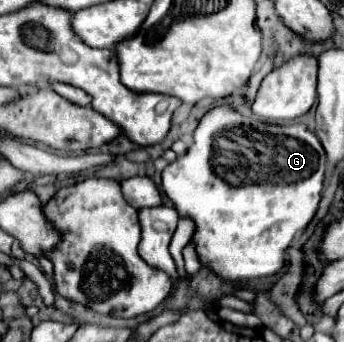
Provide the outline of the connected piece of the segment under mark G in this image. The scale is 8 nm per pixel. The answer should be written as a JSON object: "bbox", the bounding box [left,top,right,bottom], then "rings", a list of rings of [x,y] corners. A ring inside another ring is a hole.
{"bbox":[163,107,325,281],"rings":[[[215,107],[213,111],[209,111],[201,121],[199,127],[195,129],[195,141],[193,145],[187,149],[187,153],[179,159],[175,159],[171,165],[165,167],[163,171],[163,189],[165,195],[175,203],[175,209],[179,211],[179,215],[189,215],[193,217],[197,229],[193,235],[193,241],[197,243],[197,253],[201,263],[209,265],[217,275],[223,275],[225,279],[237,281],[237,279],[257,279],[257,277],[271,277],[277,275],[283,267],[285,267],[285,251],[291,245],[295,233],[303,231],[307,227],[307,223],[313,219],[319,199],[321,199],[321,191],[323,191],[323,175],[325,175],[325,151],[319,143],[319,139],[303,125],[303,123],[293,123],[293,125],[267,125],[261,123],[257,119],[251,117],[243,117],[239,113],[235,113],[229,107]]]}

